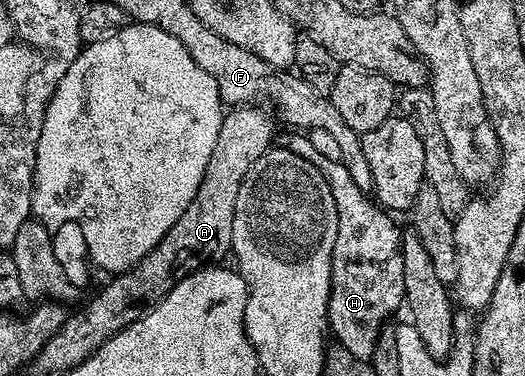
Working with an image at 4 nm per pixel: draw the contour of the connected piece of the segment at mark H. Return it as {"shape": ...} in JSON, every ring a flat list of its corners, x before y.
{"shape":[[290,132,284,142,285,149,296,152,302,158,311,159,314,167,320,172,320,176,324,176,324,180,328,180,328,188,332,188,332,196,336,200,336,212,338,213,338,231,336,232,336,244,332,248,332,272,330,273,330,299,328,300,328,330,331,335,336,337,337,345,348,348,348,352,352,352,352,356,357,358,365,358,369,360,374,351,374,345,378,339,378,333,383,330,385,318,390,318,398,309,403,309,404,306,404,260,402,259,402,235,400,233,400,226,393,222,391,215,387,213,383,207,379,206,377,201,369,193,362,191,356,186,355,181,352,180,347,168,344,164,336,160,328,160,324,156,320,156,316,152,316,148,312,148,309,137,302,132]]}

